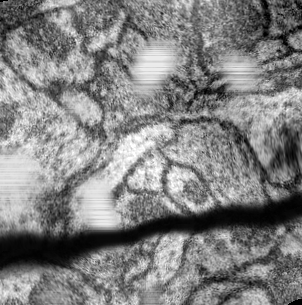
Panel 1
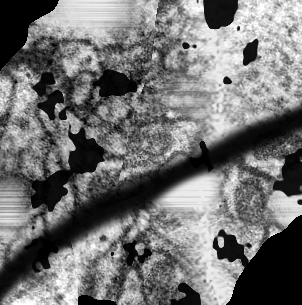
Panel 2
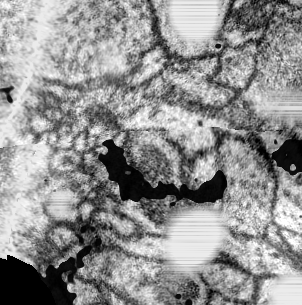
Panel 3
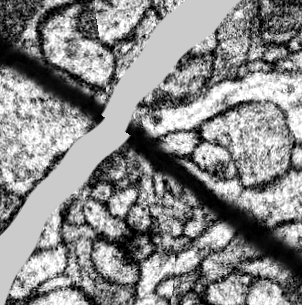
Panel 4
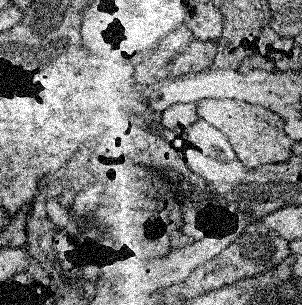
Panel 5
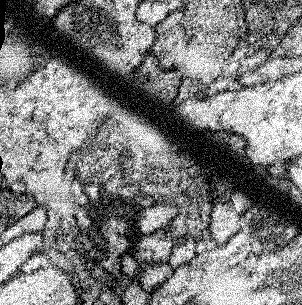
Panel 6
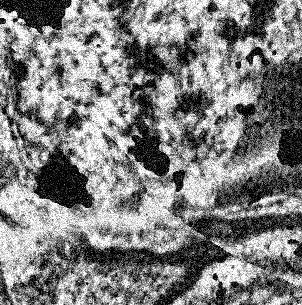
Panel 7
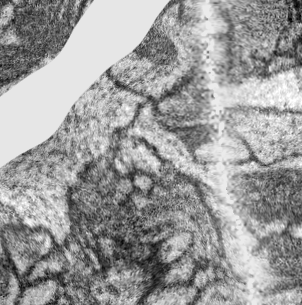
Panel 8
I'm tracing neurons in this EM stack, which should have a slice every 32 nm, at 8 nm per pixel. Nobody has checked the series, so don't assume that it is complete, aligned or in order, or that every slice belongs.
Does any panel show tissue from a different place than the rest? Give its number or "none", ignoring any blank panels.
7

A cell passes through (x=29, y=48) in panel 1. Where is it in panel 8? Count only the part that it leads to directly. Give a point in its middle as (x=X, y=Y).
(x=156, y=55)

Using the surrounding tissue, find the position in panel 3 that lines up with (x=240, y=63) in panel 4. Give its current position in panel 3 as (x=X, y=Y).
(x=252, y=123)

